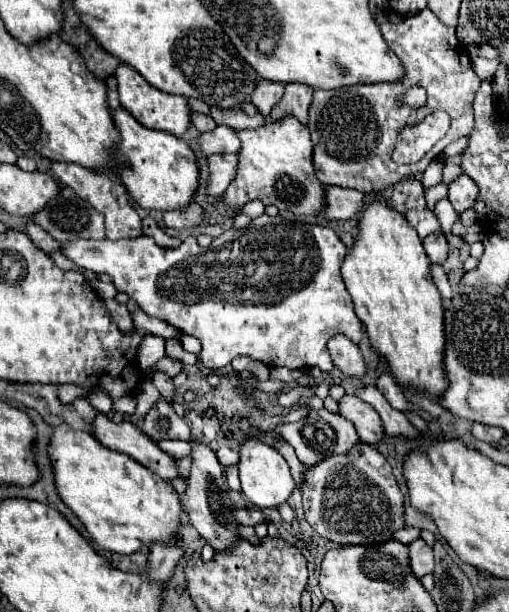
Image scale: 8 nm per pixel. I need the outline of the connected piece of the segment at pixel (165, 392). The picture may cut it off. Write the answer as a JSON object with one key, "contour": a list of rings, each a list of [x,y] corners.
{"contour":[[[157,371],[157,373],[153,375],[153,383],[155,383],[155,387],[159,389],[159,393],[163,395],[163,399],[167,399],[167,401],[171,401],[171,399],[173,399],[173,395],[175,395],[177,387],[173,385],[173,381],[171,381],[171,377],[169,377],[169,375],[165,375],[165,373]]]}

